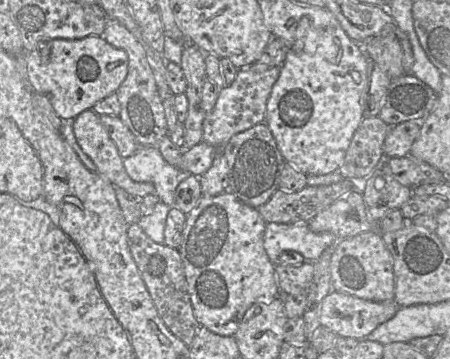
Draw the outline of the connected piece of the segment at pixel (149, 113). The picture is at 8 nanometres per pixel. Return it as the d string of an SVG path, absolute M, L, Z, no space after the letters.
M111 20L100 36L115 48L123 50L128 58L128 74L115 93L121 108L118 117L130 129L141 146L156 146L167 137L168 122L148 60L147 47L116 20Z

